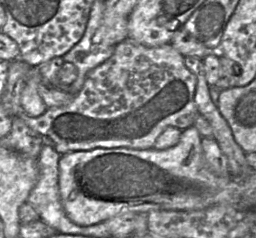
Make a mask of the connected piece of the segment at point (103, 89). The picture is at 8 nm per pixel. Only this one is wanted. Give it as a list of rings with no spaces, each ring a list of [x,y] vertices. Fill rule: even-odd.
[[[126,39],[116,45],[107,61],[87,73],[82,89],[68,104],[50,107],[38,117],[31,117],[25,112],[20,112],[17,117],[42,137],[48,137],[60,155],[95,148],[151,149],[166,128],[184,130],[194,125],[199,114],[194,101],[195,88],[195,75],[186,67],[184,56],[173,46],[147,47]]]

